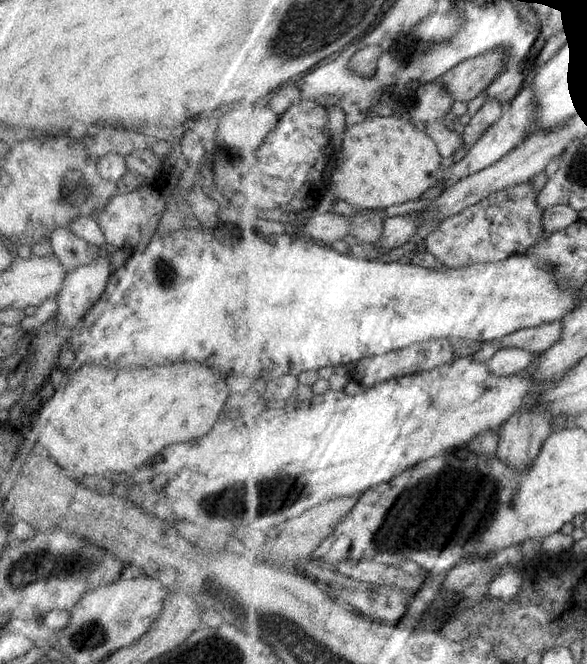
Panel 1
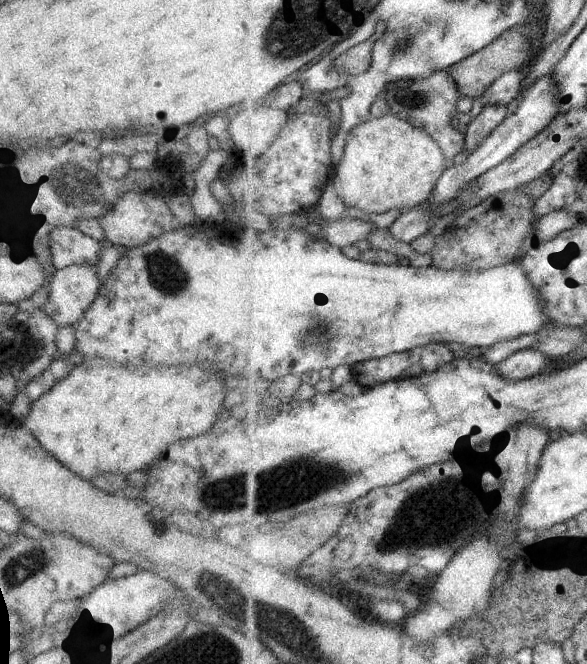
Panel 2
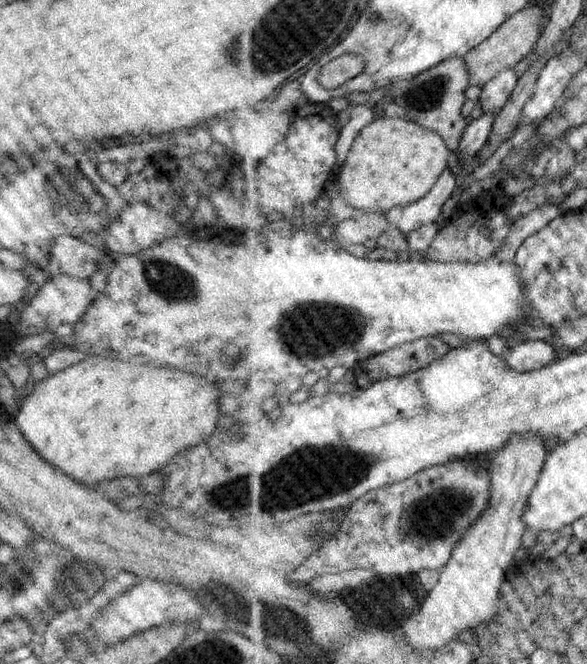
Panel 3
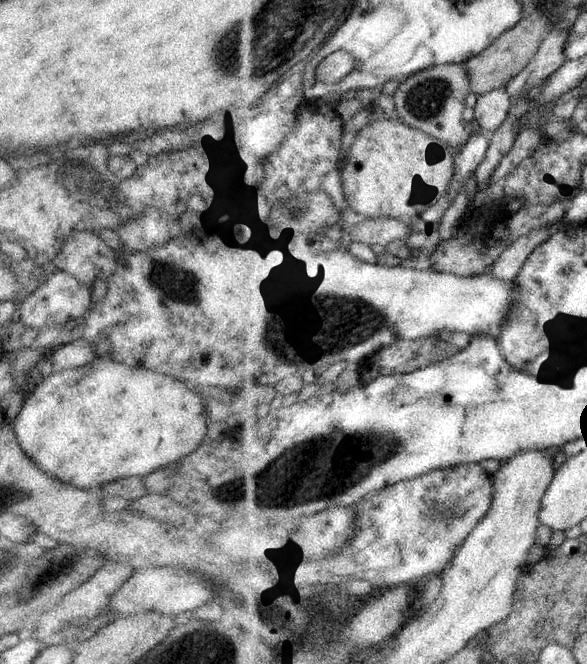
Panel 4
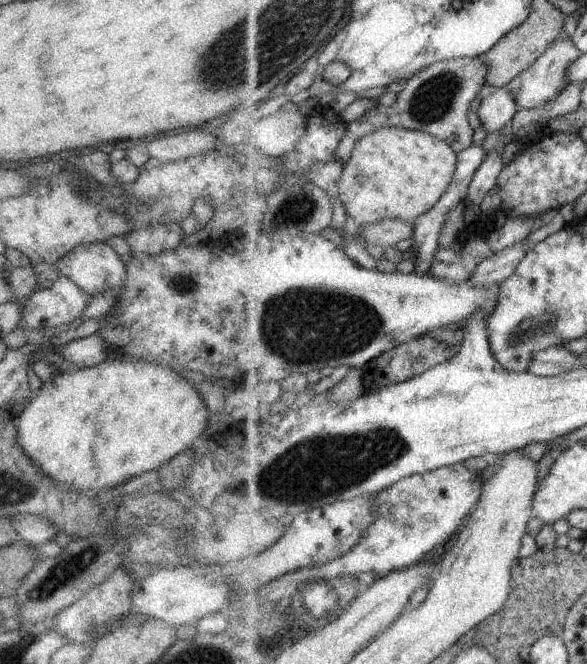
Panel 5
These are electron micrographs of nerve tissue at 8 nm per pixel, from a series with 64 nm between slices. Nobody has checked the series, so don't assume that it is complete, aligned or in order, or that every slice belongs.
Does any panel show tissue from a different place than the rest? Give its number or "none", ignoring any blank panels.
none

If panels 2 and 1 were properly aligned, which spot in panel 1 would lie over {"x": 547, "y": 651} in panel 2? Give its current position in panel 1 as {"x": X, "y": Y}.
{"x": 555, "y": 658}

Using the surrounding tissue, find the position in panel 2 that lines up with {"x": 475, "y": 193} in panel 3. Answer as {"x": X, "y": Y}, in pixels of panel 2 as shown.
{"x": 477, "y": 202}

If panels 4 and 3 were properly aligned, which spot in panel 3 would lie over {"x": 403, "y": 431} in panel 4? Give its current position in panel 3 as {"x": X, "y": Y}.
{"x": 401, "y": 434}

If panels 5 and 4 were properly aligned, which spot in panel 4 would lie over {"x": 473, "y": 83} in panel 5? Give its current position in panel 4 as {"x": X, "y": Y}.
{"x": 468, "y": 86}

